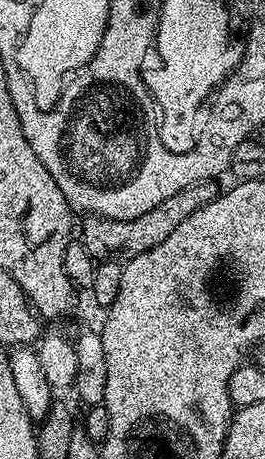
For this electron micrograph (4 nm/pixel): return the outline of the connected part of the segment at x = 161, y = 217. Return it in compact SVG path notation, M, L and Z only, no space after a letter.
M217 179L201 180L192 186L184 186L184 190L176 190L172 198L164 198L160 206L152 206L152 210L148 210L148 214L140 214L140 218L113 220L93 214L83 215L80 220L80 232L82 228L80 243L98 262L104 260L125 262L136 258L136 254L144 254L152 250L152 246L160 246L160 242L164 242L164 238L168 238L168 234L172 234L172 230L176 230L176 226L180 226L184 218L188 218L196 210L215 200L220 194L218 183Z

